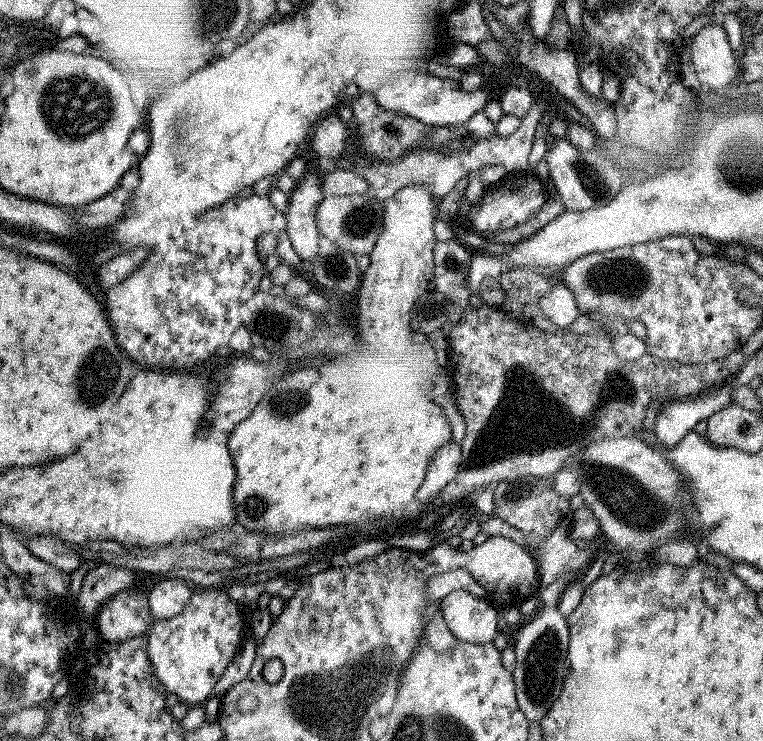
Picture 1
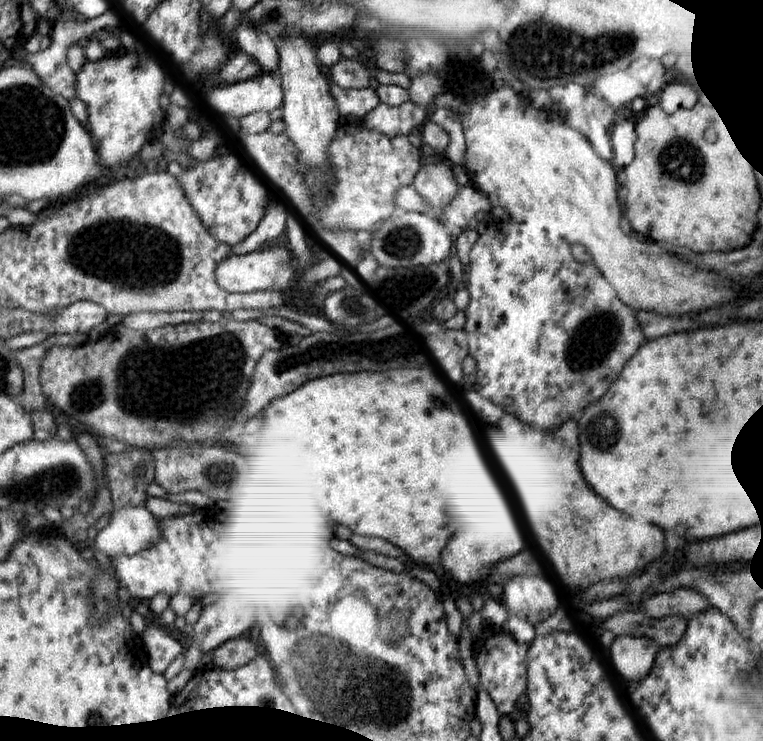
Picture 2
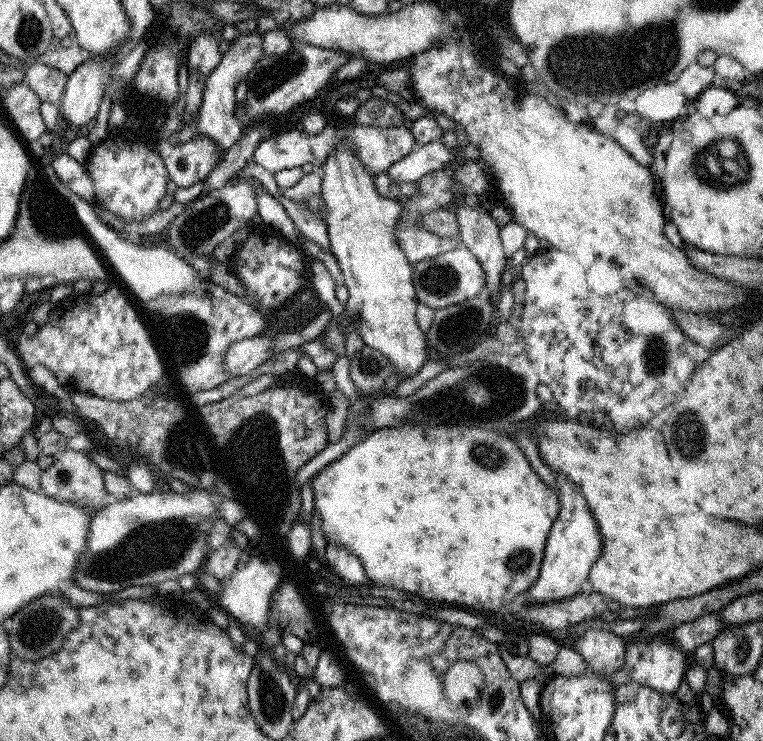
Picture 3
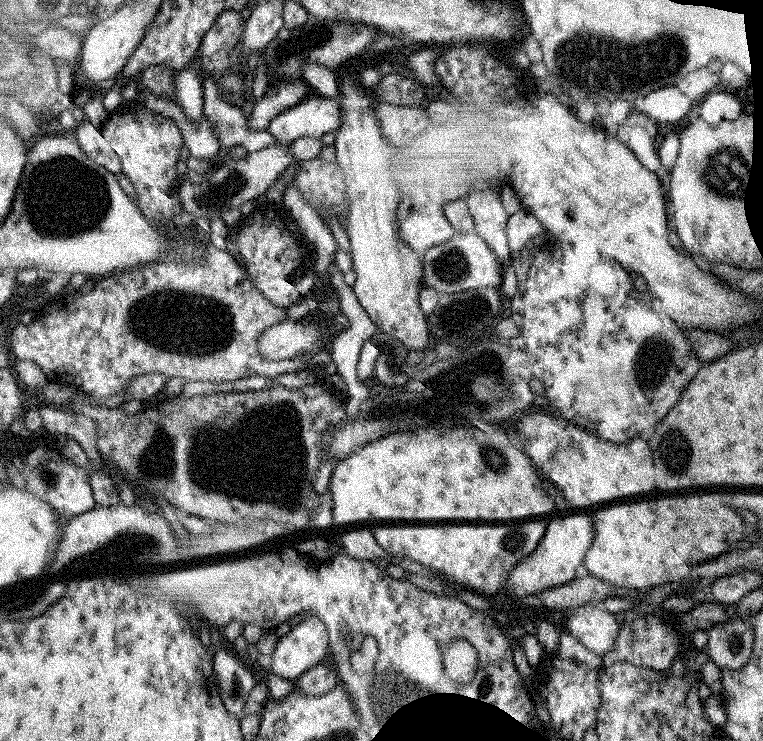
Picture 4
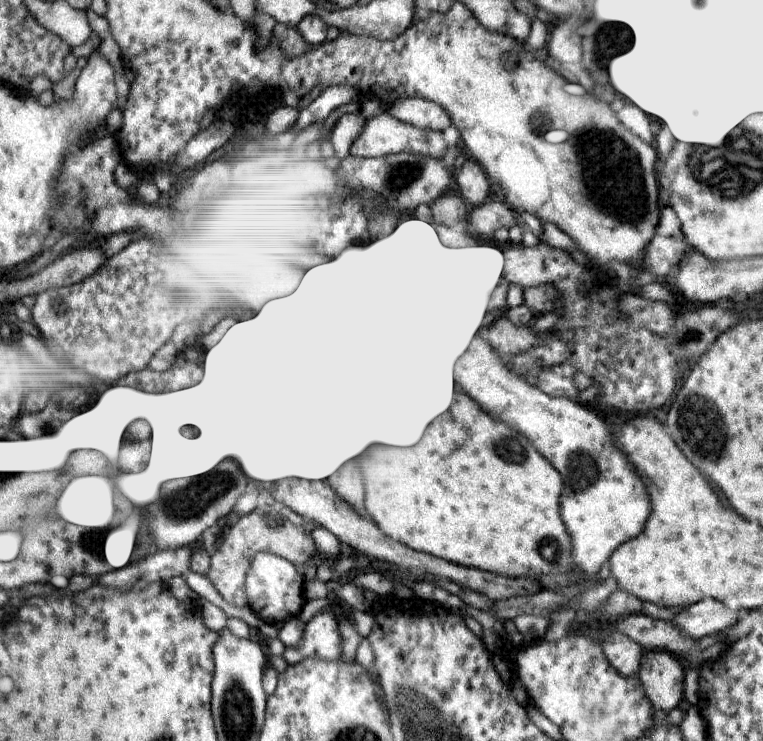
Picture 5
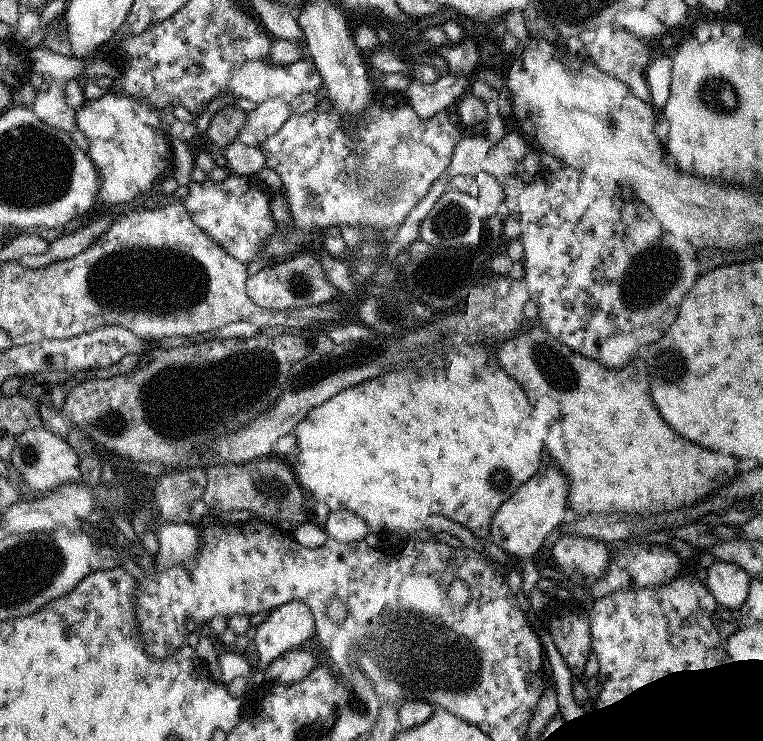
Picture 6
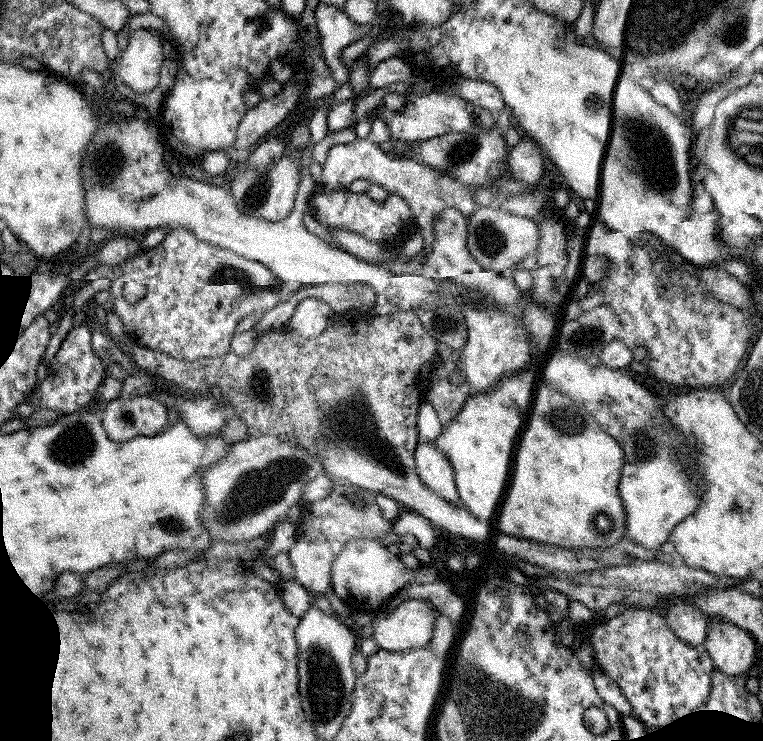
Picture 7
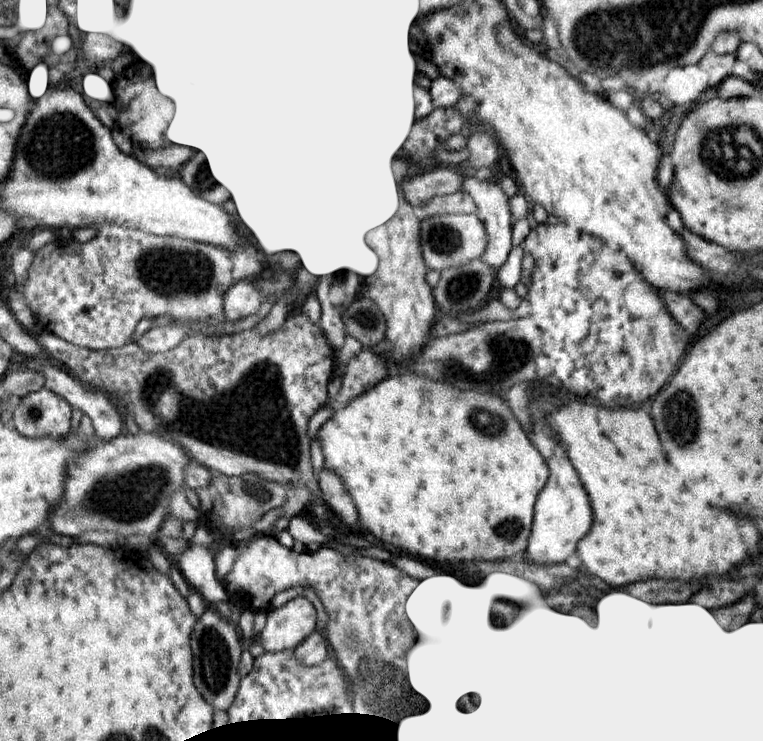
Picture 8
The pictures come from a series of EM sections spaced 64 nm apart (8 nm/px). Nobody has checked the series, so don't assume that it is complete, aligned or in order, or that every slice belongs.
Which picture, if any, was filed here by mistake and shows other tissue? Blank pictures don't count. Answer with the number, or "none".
none

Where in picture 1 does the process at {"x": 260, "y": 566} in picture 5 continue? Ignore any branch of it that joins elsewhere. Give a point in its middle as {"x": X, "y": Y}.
{"x": 338, "y": 678}

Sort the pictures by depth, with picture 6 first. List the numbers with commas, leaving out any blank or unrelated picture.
6, 2, 4, 3, 8, 1, 7, 5

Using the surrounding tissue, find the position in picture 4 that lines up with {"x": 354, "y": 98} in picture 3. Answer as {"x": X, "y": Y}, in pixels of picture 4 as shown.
{"x": 371, "y": 74}

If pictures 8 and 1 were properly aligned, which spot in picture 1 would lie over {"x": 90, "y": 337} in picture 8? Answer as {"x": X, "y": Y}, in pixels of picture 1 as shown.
{"x": 697, "y": 354}

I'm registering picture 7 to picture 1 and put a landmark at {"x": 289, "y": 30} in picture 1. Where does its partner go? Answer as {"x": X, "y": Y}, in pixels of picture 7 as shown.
{"x": 576, "y": 54}

